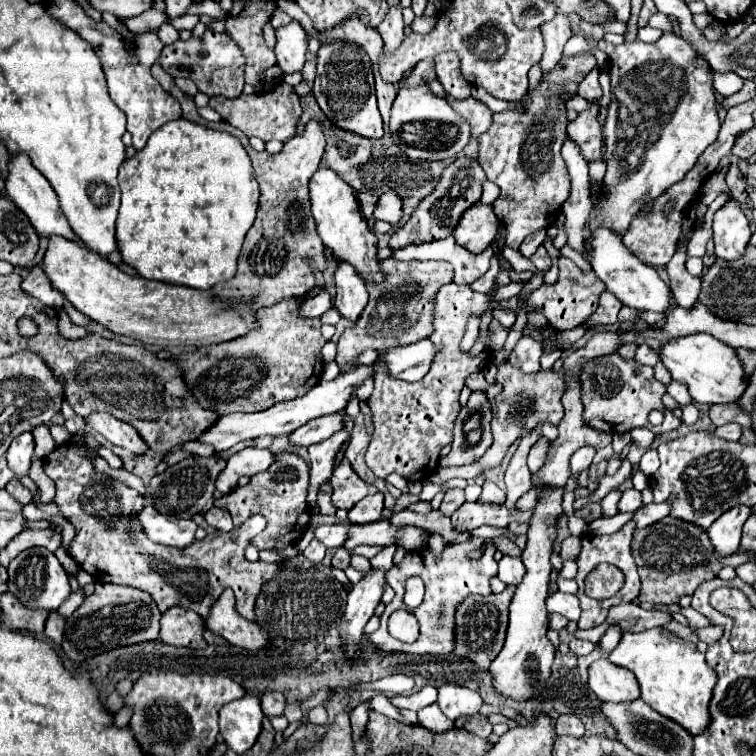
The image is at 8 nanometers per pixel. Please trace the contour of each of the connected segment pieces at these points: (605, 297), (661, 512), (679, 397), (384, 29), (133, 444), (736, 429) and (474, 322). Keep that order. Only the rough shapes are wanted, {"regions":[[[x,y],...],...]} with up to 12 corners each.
{"regions":[[[608,290],[586,326],[614,324],[622,302]],[[676,496],[668,502],[638,508],[632,516],[636,528],[658,522],[668,516]],[[680,382],[668,384],[668,394],[678,404],[694,404],[688,388]],[[388,6],[378,32],[388,52],[404,40],[402,6]],[[90,414],[84,420],[112,444],[134,454],[148,446],[138,432],[112,414]],[[724,424],[714,434],[724,440],[738,440],[742,428],[738,424]],[[478,317],[470,318],[460,344],[462,352],[469,351],[479,335]]]}

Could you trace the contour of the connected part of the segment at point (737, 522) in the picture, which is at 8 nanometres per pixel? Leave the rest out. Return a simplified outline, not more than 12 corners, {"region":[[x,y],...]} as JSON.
{"region":[[748,506],[726,510],[708,528],[718,556],[738,550]]}

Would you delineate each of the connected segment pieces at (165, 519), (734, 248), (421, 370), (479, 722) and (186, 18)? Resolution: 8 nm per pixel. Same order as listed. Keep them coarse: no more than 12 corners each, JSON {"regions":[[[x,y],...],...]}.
{"regions":[[[144,506],[134,520],[152,542],[180,546],[194,542],[192,520]],[[736,198],[714,214],[714,246],[736,260],[752,236]],[[430,340],[382,350],[394,378],[416,382],[438,348]],[[472,714],[466,730],[488,738],[492,726],[486,716]],[[186,14],[171,19],[178,30],[192,30],[199,22],[198,15]]]}

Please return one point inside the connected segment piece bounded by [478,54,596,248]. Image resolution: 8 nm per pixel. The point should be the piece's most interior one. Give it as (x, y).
(520, 152)

